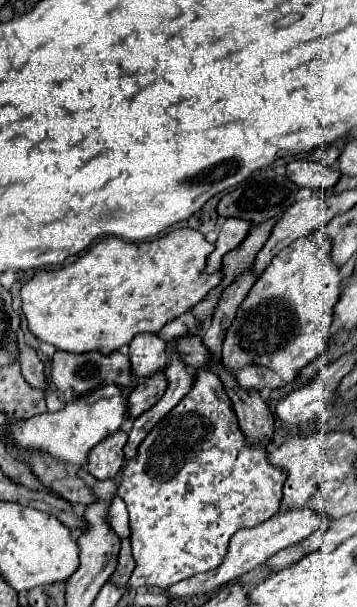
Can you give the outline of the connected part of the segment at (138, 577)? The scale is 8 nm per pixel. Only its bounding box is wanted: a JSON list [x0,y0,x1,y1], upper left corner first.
[118,369,286,589]

